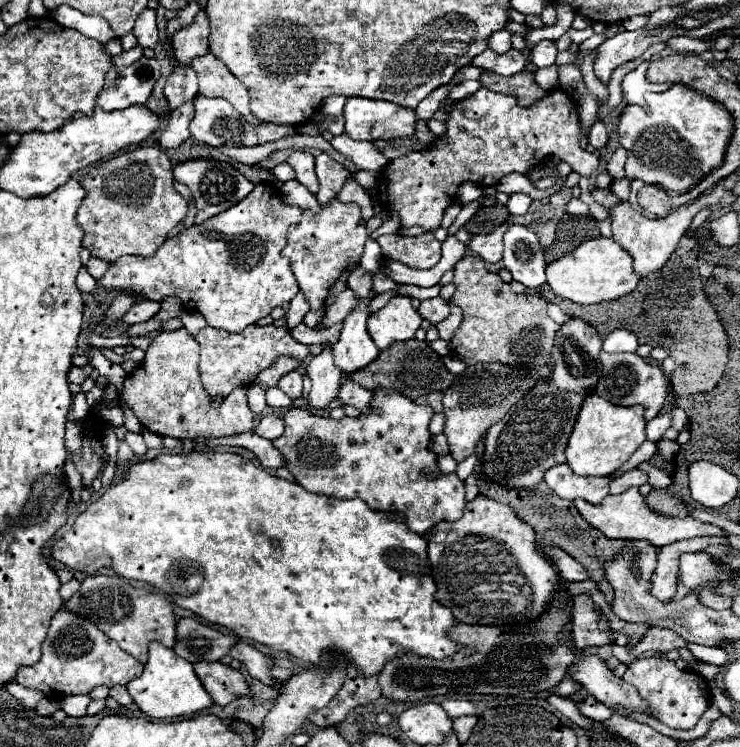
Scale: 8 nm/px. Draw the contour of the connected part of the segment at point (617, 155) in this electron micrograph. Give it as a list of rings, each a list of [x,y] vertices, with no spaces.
[[[620,146],[616,148],[616,152],[612,154],[612,158],[608,160],[608,174],[612,178],[622,178],[624,176],[624,162],[627,160],[627,152]]]

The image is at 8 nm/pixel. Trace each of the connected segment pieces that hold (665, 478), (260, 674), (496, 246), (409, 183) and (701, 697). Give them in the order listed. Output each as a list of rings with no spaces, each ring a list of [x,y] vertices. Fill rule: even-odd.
[[[646,461],[640,463],[637,468],[648,474],[652,488],[665,488],[672,483],[672,478],[667,472],[650,465]]]
[[[236,640],[236,644],[230,650],[230,656],[240,660],[246,666],[246,670],[250,672],[250,676],[258,678],[260,682],[264,682],[268,686],[276,684],[276,680],[270,676],[270,664],[272,662],[262,652],[258,652],[254,646],[246,644],[244,640]]]
[[[502,224],[492,234],[474,234],[466,246],[470,252],[478,254],[482,260],[498,262],[502,258],[502,232],[504,230],[506,226]]]
[[[480,88],[472,96],[450,105],[447,112],[450,117],[446,122],[448,128],[442,136],[436,136],[436,140],[422,150],[414,150],[410,154],[404,154],[392,160],[382,170],[382,176],[386,182],[378,182],[378,192],[382,196],[380,202],[388,212],[396,212],[400,216],[402,228],[420,226],[428,232],[434,232],[442,222],[444,208],[452,202],[462,182],[476,182],[482,188],[496,186],[502,176],[510,172],[524,174],[530,168],[538,166],[546,156],[556,156],[562,162],[568,162],[572,170],[578,172],[580,176],[590,176],[598,168],[598,156],[592,152],[586,152],[580,146],[584,138],[584,124],[580,122],[578,104],[562,88],[552,88],[544,98],[536,100],[530,106],[518,106],[514,96]]]
[[[660,658],[636,660],[628,666],[624,680],[640,692],[640,698],[646,700],[646,704],[652,708],[654,718],[670,728],[678,728],[678,730],[694,728],[712,702],[708,682],[694,670],[688,668],[680,670],[670,660],[660,660]]]

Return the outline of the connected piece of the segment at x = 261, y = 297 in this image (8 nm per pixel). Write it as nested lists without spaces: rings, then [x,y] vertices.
[[[256,184],[250,196],[236,206],[208,218],[200,226],[190,226],[172,236],[154,256],[124,256],[122,260],[116,260],[100,282],[96,282],[86,266],[82,266],[76,280],[78,290],[134,290],[158,302],[166,296],[176,296],[186,310],[198,310],[208,326],[242,332],[258,318],[268,316],[274,306],[282,306],[298,294],[290,262],[280,256],[280,252],[286,246],[286,228],[298,222],[300,212],[302,210],[296,206],[286,206],[276,188]]]

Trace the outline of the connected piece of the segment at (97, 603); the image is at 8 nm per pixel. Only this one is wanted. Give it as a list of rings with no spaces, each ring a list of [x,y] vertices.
[[[98,574],[84,578],[80,590],[70,600],[66,600],[62,608],[94,622],[110,640],[114,640],[124,652],[132,654],[142,664],[146,662],[148,642],[158,640],[170,648],[176,640],[176,616],[172,612],[172,604],[160,594],[152,594],[140,588],[132,588],[128,582],[120,582],[118,576]]]

